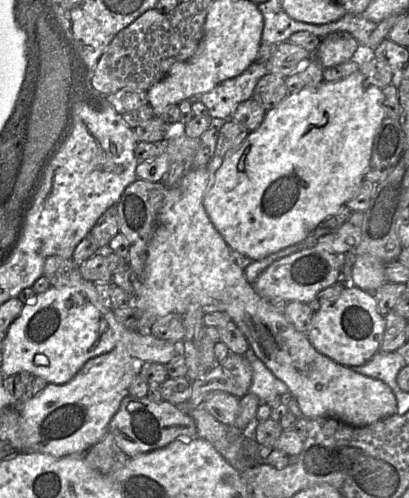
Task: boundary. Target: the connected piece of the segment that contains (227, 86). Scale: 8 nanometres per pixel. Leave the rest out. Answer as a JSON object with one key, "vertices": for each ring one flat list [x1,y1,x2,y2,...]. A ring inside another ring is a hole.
{"vertices":[[253,62,240,75,227,79,200,95,200,102,207,107,211,118,227,121,241,102,252,98,256,84,267,73,266,64]]}

